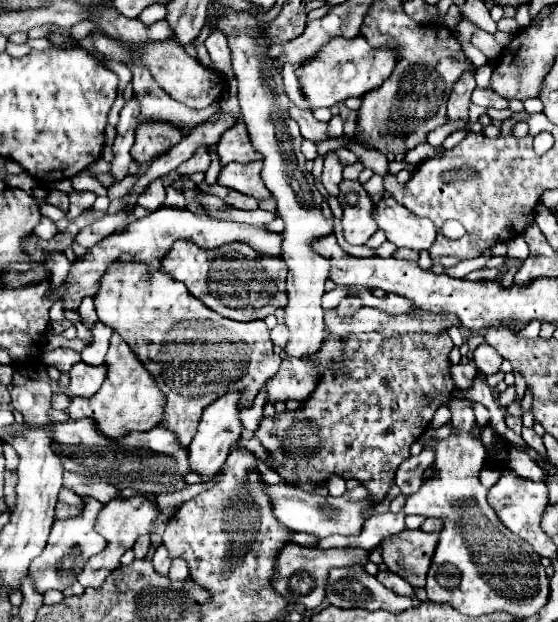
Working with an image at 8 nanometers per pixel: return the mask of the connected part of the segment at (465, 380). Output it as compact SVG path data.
M469 360L468 364L456 364L450 368L450 376L454 380L454 386L458 390L468 390L474 382L474 378L478 376L478 370L473 360Z

